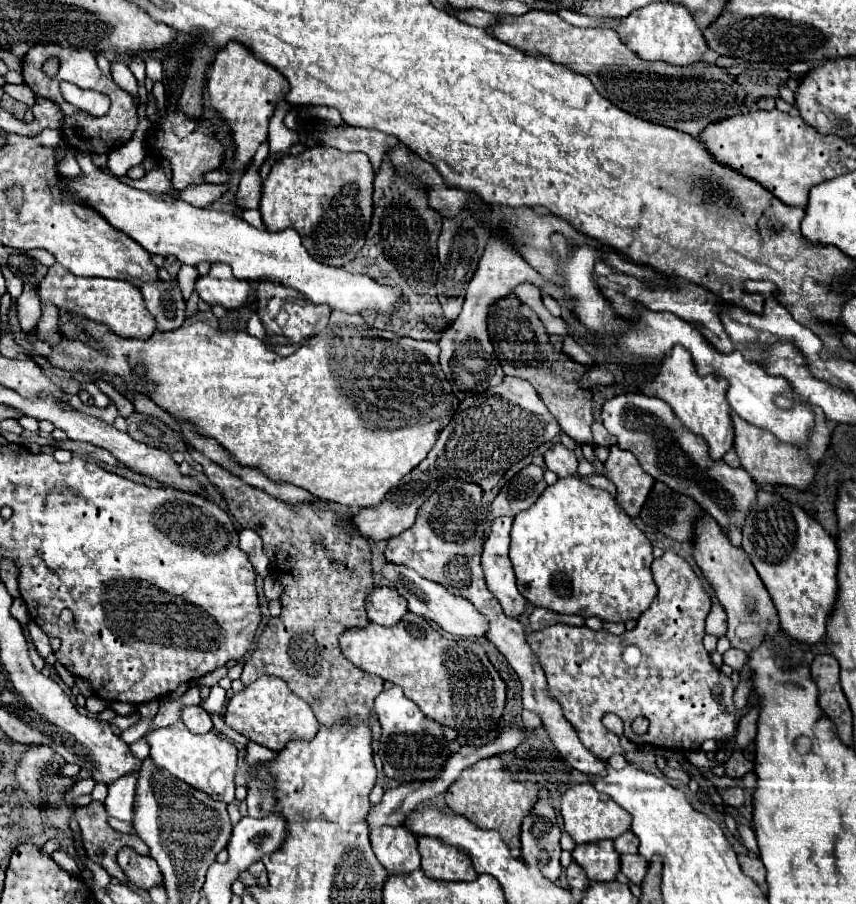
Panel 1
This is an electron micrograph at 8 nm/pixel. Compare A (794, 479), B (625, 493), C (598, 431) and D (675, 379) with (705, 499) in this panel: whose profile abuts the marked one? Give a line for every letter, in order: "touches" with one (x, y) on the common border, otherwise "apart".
A: touches (749, 475)
B: touches (636, 461)
C: touches (609, 433)
D: touches (682, 422)

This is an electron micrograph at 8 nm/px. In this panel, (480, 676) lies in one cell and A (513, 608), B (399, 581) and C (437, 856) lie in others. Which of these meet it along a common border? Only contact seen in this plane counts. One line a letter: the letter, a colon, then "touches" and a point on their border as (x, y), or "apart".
A: apart
B: touches (418, 615)
C: apart

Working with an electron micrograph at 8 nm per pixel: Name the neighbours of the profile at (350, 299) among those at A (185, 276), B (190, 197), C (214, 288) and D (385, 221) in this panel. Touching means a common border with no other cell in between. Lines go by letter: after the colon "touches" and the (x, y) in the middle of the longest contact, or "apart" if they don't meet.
A: touches (188, 264)
B: touches (192, 204)
C: touches (232, 271)
D: touches (381, 284)

